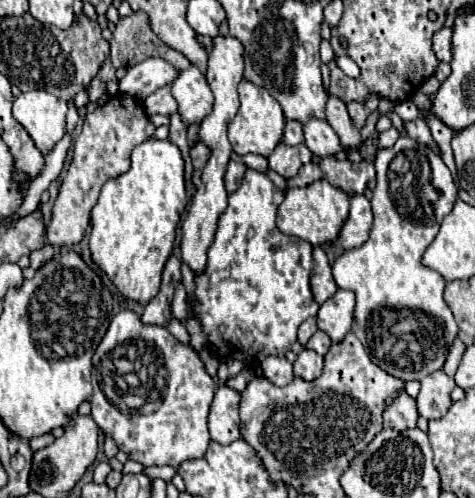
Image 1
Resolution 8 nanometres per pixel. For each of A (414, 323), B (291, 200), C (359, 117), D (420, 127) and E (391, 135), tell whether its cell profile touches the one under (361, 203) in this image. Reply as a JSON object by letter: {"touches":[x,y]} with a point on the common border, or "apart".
{"A":{"touches":[369,230]},"B":{"touches":[345,220]},"C":"apart","D":"apart","E":"apart"}

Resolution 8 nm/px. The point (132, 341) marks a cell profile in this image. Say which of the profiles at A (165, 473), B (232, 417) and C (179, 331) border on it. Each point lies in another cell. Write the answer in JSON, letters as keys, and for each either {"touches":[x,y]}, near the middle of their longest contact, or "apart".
{"A":{"touches":[161,465]},"B":{"touches":[209,412]},"C":{"touches":[176,337]}}

